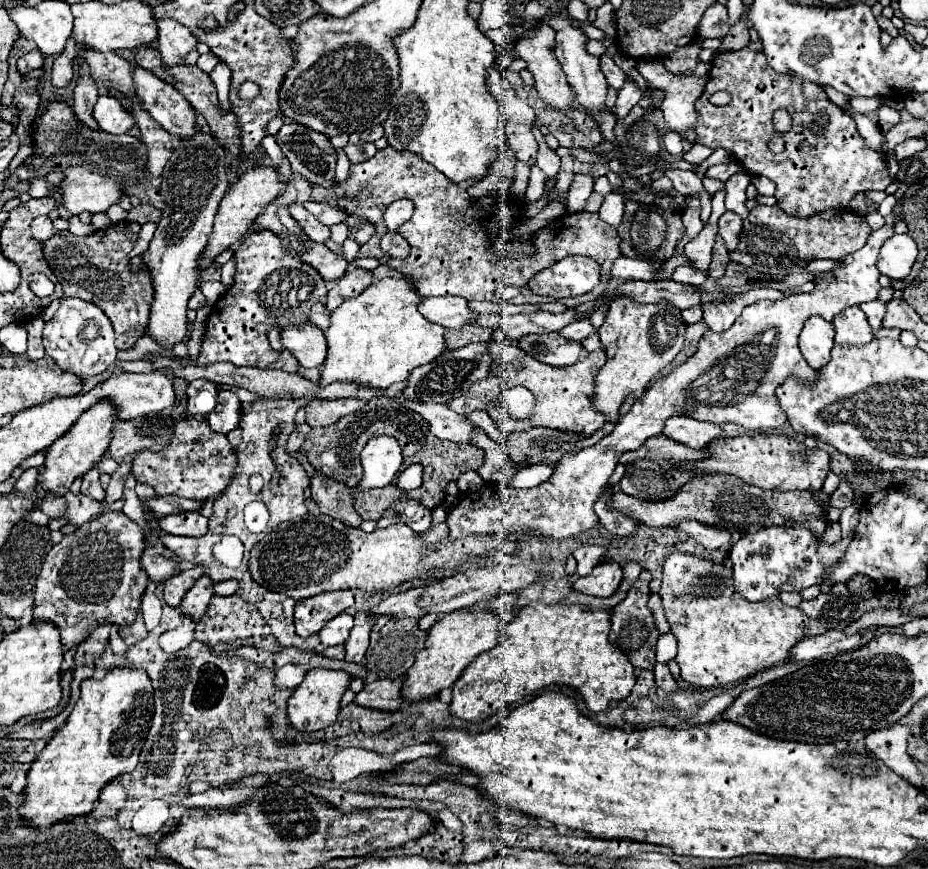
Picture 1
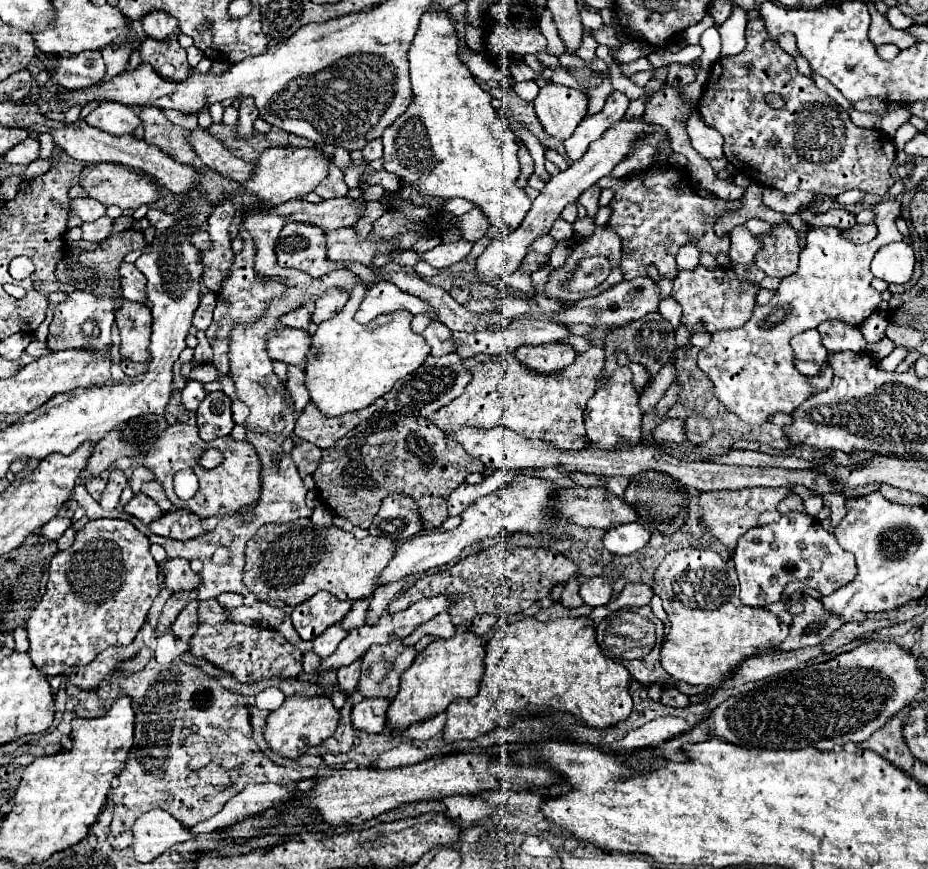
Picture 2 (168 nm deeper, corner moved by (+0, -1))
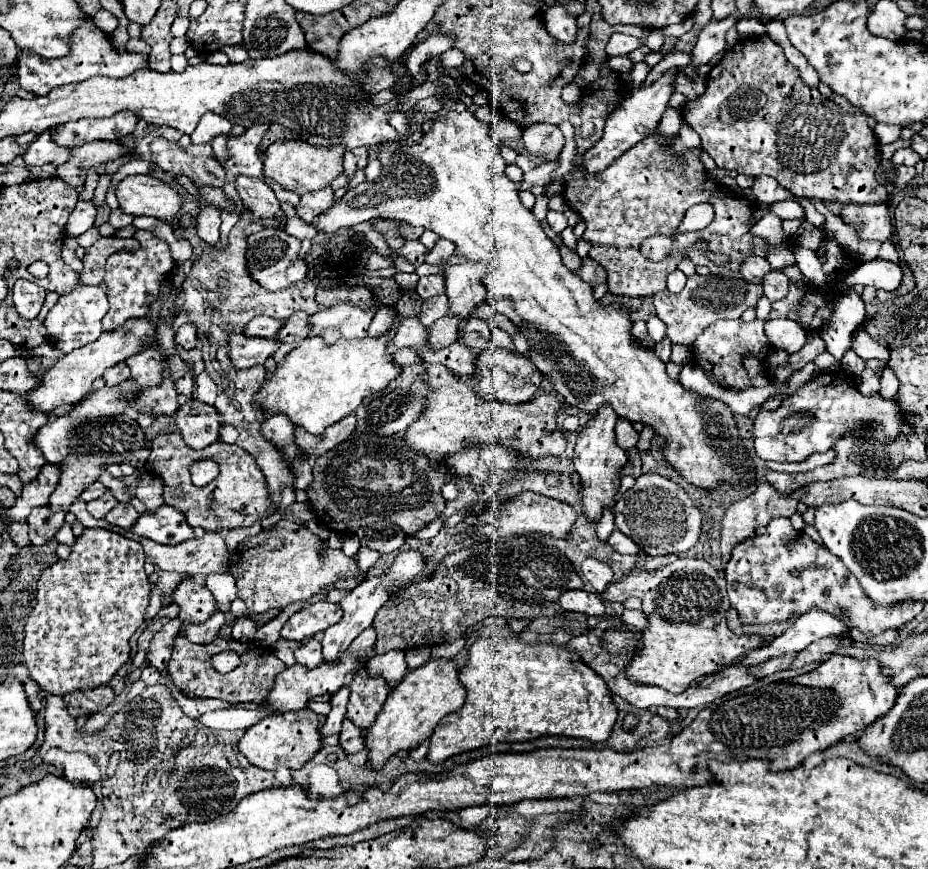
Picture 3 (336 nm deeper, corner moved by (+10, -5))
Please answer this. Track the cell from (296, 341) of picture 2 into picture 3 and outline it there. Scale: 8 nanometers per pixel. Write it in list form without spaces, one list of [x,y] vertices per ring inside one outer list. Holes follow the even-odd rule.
[[[234,333],[230,337],[230,359],[234,359],[234,367],[238,369],[264,365],[264,361],[272,357],[280,345],[282,343],[278,339],[262,339]]]

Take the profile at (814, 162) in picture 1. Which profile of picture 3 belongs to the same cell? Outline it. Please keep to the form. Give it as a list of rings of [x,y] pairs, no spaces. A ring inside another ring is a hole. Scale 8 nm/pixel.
[[[762,35],[762,41],[752,37],[738,39],[736,45],[722,57],[722,61],[716,63],[708,73],[704,95],[688,101],[682,107],[682,117],[700,135],[702,149],[716,161],[716,167],[720,169],[734,169],[748,177],[768,175],[798,197],[818,199],[824,203],[882,203],[888,197],[886,189],[874,179],[874,171],[880,163],[880,149],[866,115],[846,115],[834,101],[824,99],[818,89],[806,87],[800,81],[796,67],[786,61],[782,47],[768,35]],[[754,91],[762,91],[766,95],[766,105],[756,113]],[[728,103],[736,105],[736,113],[732,113],[734,117],[730,123],[724,123],[722,109]]]

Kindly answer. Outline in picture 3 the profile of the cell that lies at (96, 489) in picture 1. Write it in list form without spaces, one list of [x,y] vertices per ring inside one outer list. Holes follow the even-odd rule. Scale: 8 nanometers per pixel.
[[[94,481],[94,483],[90,483],[90,485],[84,489],[84,493],[80,495],[80,499],[82,499],[82,501],[92,501],[92,499],[98,499],[104,491],[106,491],[106,487],[104,487],[100,481]]]

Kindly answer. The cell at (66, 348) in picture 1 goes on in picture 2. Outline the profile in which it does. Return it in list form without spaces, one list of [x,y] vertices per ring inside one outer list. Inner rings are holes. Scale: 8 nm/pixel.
[[[74,291],[54,309],[54,319],[50,323],[48,347],[50,351],[64,349],[92,349],[104,351],[112,345],[110,327],[114,323],[114,301],[106,295],[94,295],[86,291]]]

